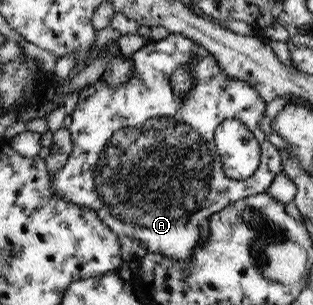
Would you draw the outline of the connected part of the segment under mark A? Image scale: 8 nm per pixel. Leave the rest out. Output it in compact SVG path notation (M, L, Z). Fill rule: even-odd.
M169 32L167 37L161 39L161 41L149 40L147 44L136 51L131 57L125 58L131 58L131 62L133 62L133 77L131 77L125 85L119 85L117 89L113 89L109 83L105 83L105 77L99 77L97 83L93 83L93 85L89 85L87 89L82 89L82 91L79 92L78 102L73 109L73 113L71 113L70 137L73 142L73 152L67 163L57 171L57 175L51 176L51 186L56 189L55 194L63 196L65 200L95 211L95 214L99 216L101 222L105 223L105 225L111 228L117 235L123 234L137 238L137 240L141 241L141 244L147 248L147 251L161 254L163 257L167 257L167 259L175 259L175 261L179 261L179 263L187 263L187 261L193 257L193 249L195 249L200 240L199 224L201 224L204 219L209 218L211 214L221 211L229 204L233 204L241 199L251 198L253 195L264 194L267 189L269 189L269 185L271 185L273 179L281 174L282 158L280 151L278 147L275 147L275 145L266 139L266 135L261 129L261 118L263 118L263 114L265 114L266 102L259 97L258 91L255 91L249 83L245 83L245 81L241 81L241 79L235 79L235 77L231 79L229 75L225 75L225 71L223 71L221 65L217 63L217 59L215 59L215 55L207 51L205 47L199 45L197 41L193 41L193 39L189 39L181 33ZM177 69L187 69L187 71L191 71L191 75L193 75L193 88L191 88L185 96L177 96L177 94L173 92L173 86L171 86L171 75L173 75ZM226 119L241 121L241 123L255 135L260 145L262 156L260 163L255 173L246 180L229 179L229 176L226 176L223 171L222 163L216 151L216 143L214 141L215 129Z

